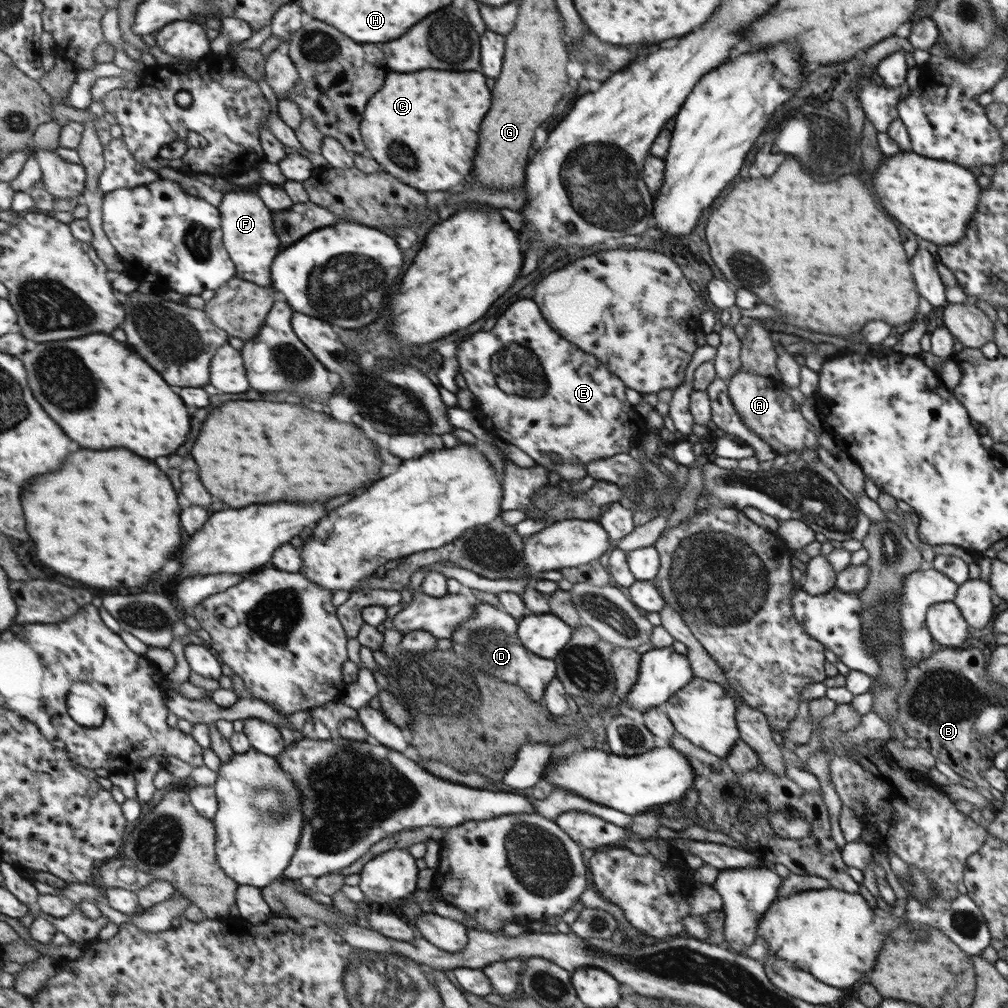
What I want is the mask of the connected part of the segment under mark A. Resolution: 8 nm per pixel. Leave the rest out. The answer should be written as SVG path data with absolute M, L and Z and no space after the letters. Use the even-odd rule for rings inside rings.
M739 370L728 378L726 386L728 387L726 393L740 421L755 436L762 439L763 443L771 446L776 454L787 455L803 448L813 450L817 446L817 438L811 432L811 426L801 418L795 402L782 389L780 381Z

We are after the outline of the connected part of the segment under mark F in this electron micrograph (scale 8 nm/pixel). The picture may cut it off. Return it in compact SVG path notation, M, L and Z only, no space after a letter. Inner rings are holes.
M231 192L224 194L219 210L222 210L224 242L237 266L237 276L259 286L273 287L271 266L281 252L281 240L275 231L275 218L270 207L261 200L258 192Z

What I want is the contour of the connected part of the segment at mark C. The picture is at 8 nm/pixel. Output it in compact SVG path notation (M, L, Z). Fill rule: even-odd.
M391 72L383 90L377 90L366 102L358 129L369 157L385 168L383 171L423 192L449 190L471 168L477 128L489 106L485 76L479 72Z

